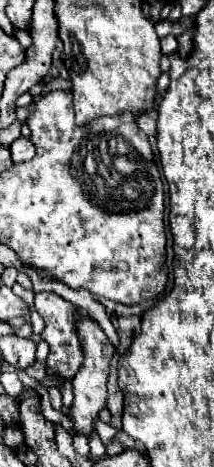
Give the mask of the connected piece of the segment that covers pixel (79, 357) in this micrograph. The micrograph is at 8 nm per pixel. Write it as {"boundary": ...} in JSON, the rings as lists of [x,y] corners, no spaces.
{"boundary":[[[39,292],[35,294],[35,308],[39,312],[39,316],[45,320],[45,328],[41,332],[41,338],[49,344],[49,356],[47,356],[47,368],[55,374],[61,374],[65,378],[73,378],[79,370],[79,366],[83,364],[83,348],[81,348],[81,340],[79,334],[75,330],[75,304],[63,300],[59,294],[55,292]]]}

